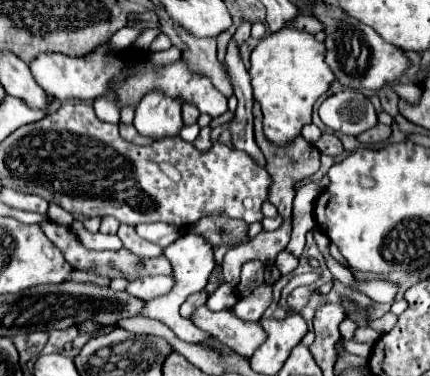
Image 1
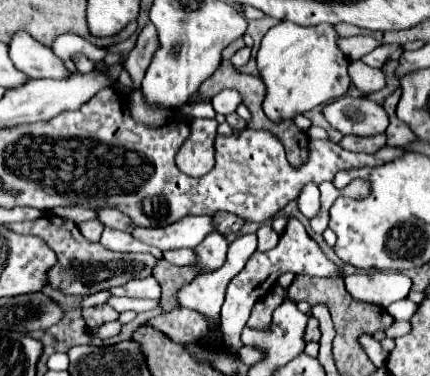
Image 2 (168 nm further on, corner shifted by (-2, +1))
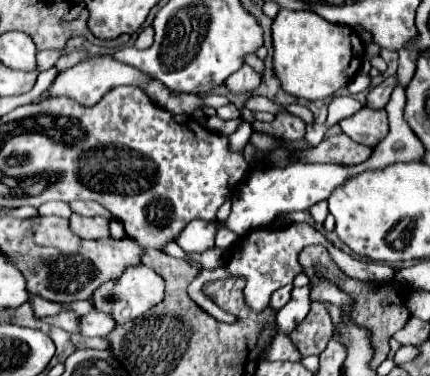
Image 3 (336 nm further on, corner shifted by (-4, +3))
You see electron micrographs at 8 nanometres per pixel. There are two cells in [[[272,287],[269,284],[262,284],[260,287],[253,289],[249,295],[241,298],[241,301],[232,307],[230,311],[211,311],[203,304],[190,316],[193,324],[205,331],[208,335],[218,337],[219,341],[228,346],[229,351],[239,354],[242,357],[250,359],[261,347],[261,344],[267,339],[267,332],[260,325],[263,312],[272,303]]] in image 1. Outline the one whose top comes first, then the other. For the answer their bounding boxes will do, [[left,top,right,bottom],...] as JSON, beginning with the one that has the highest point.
[[232,284,272,322],[190,304,267,359]]

